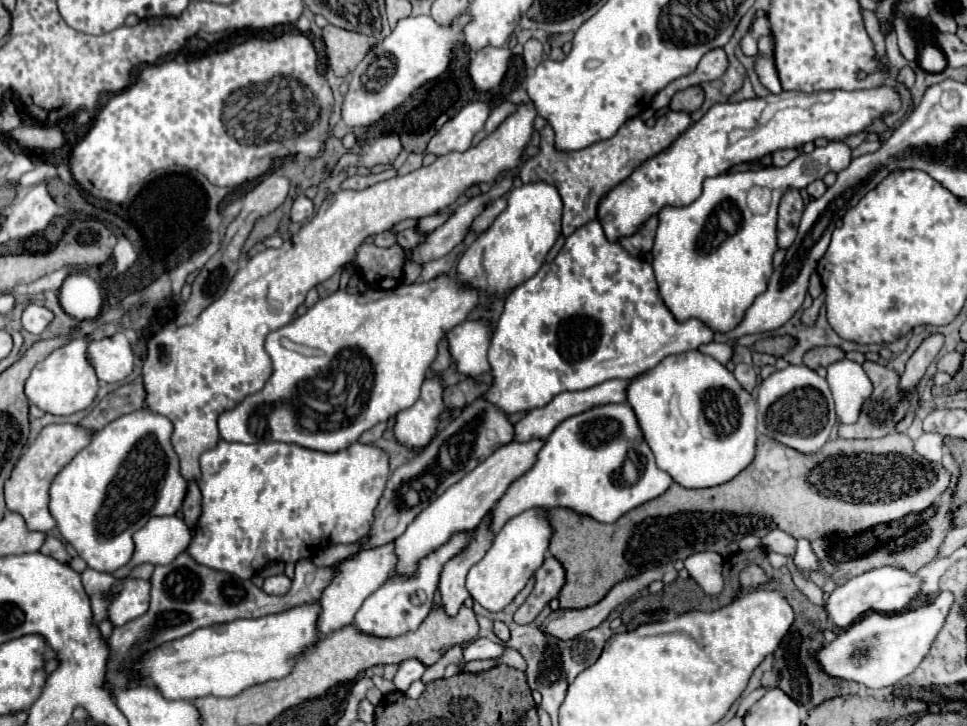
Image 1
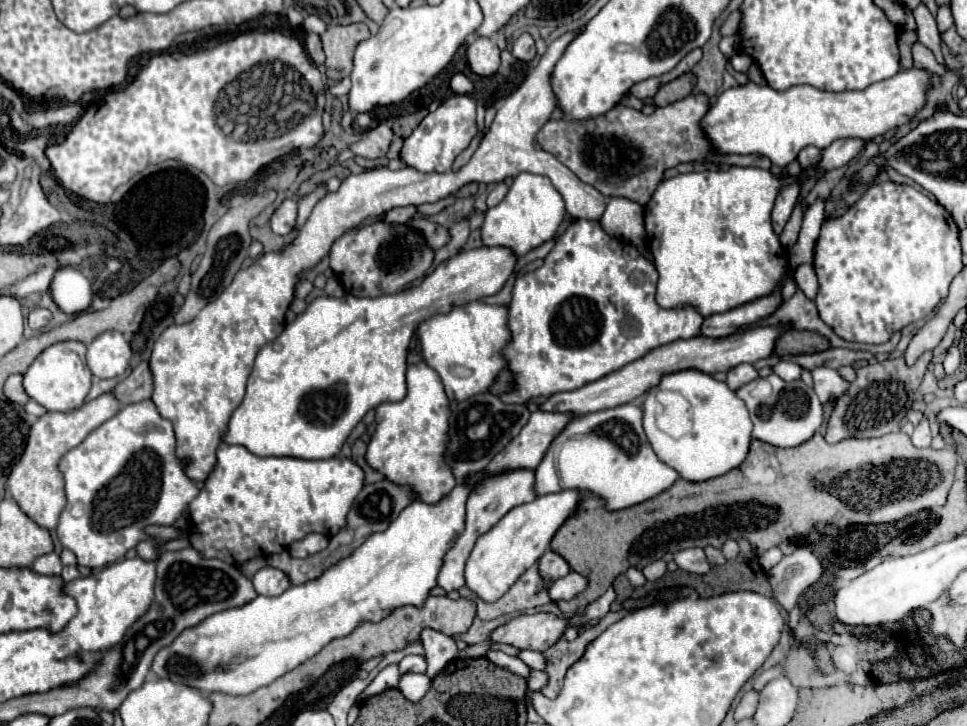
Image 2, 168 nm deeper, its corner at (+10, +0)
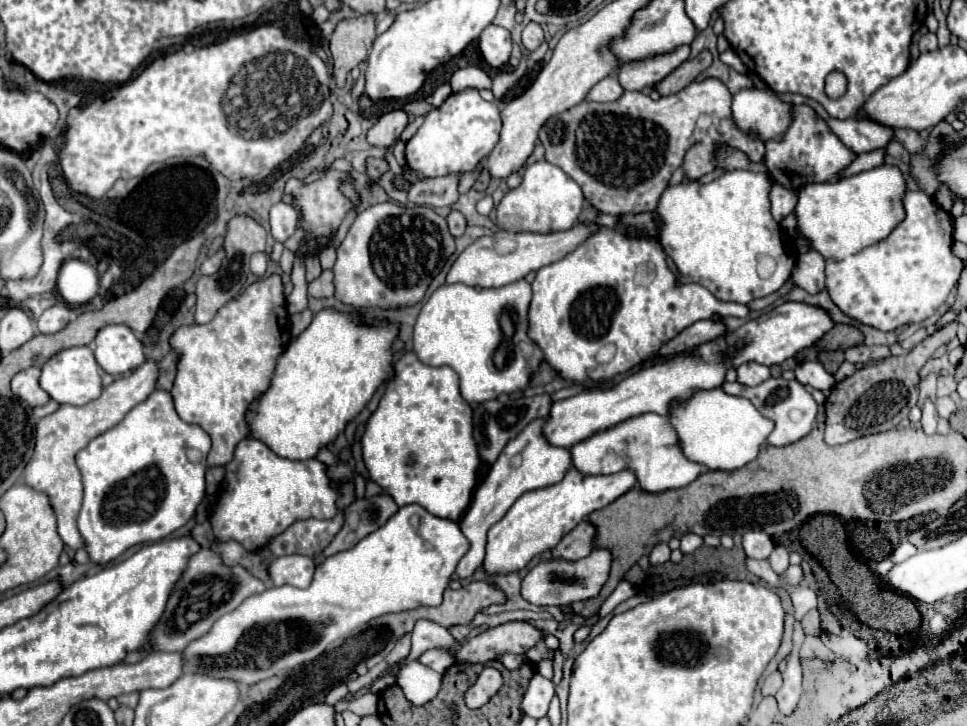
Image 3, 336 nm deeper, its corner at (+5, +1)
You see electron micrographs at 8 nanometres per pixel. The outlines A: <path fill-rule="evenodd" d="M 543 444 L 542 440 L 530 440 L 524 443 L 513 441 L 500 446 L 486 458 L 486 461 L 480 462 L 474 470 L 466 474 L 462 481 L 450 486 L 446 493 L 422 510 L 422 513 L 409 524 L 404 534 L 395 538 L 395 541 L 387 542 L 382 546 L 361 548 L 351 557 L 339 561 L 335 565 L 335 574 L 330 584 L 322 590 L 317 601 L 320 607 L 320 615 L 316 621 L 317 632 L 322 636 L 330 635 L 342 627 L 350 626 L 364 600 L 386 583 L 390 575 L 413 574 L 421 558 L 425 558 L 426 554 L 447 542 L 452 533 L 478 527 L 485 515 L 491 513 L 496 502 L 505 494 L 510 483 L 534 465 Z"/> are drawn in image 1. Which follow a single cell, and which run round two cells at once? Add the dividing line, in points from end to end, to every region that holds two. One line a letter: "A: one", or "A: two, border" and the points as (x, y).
A: two, border (395, 541), (394, 555), (397, 558), (394, 566), (395, 572)

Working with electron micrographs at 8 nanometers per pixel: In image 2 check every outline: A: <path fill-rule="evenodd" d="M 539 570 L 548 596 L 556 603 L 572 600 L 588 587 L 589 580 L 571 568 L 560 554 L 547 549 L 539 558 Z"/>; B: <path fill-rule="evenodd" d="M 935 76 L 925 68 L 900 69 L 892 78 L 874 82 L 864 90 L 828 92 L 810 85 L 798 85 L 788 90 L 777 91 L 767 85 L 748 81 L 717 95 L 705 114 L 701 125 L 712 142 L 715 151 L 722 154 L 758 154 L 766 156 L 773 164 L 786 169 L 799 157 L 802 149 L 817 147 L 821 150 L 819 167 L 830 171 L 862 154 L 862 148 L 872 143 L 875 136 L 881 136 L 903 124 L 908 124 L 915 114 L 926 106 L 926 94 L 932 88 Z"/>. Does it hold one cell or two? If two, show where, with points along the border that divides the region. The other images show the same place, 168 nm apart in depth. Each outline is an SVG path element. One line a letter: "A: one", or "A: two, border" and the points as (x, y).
A: two, border (570, 572), (558, 577), (546, 588)
B: two, border (868, 143), (859, 137), (839, 137), (821, 150)

